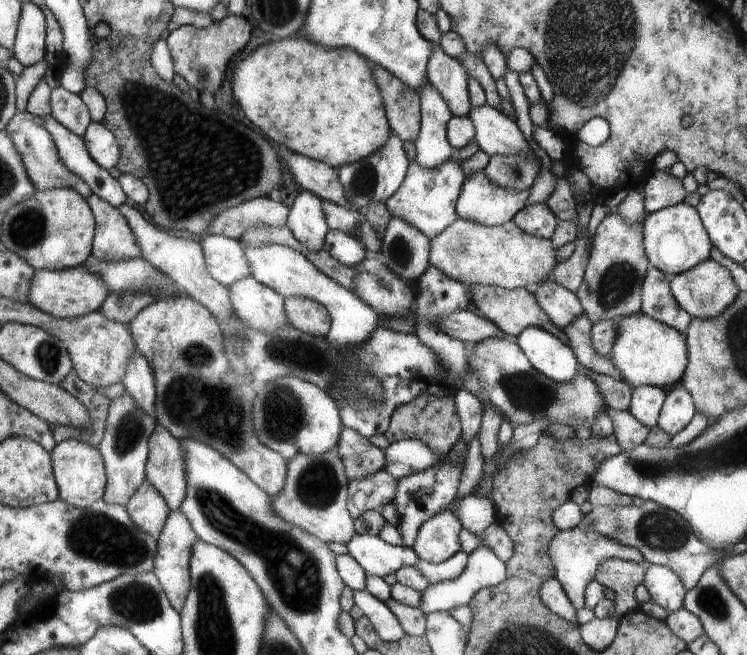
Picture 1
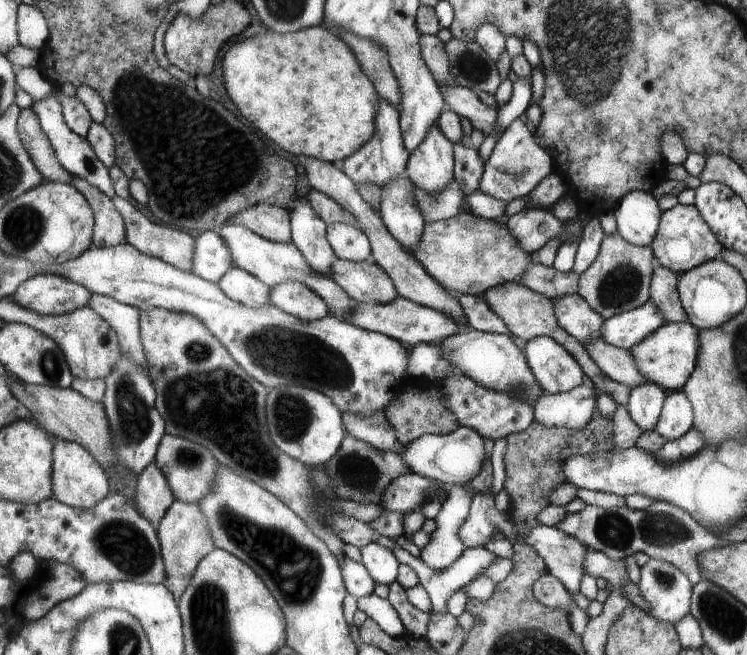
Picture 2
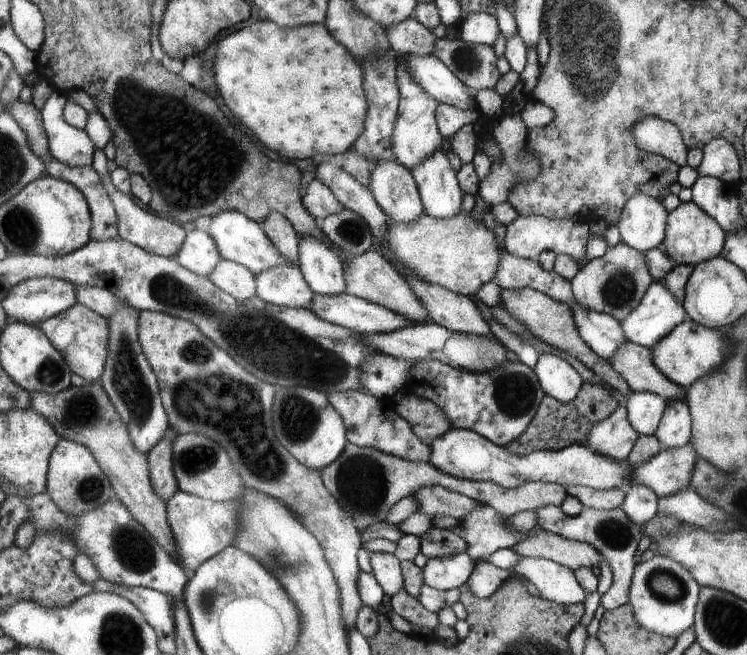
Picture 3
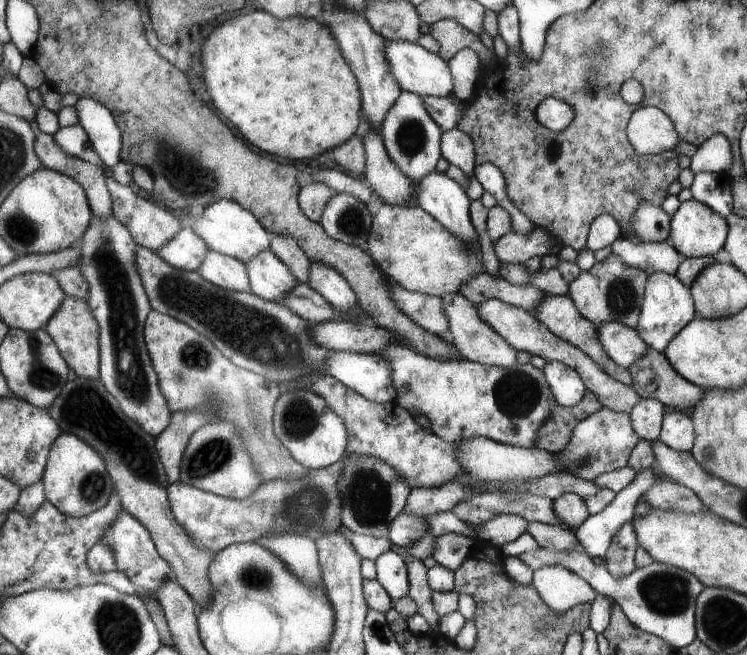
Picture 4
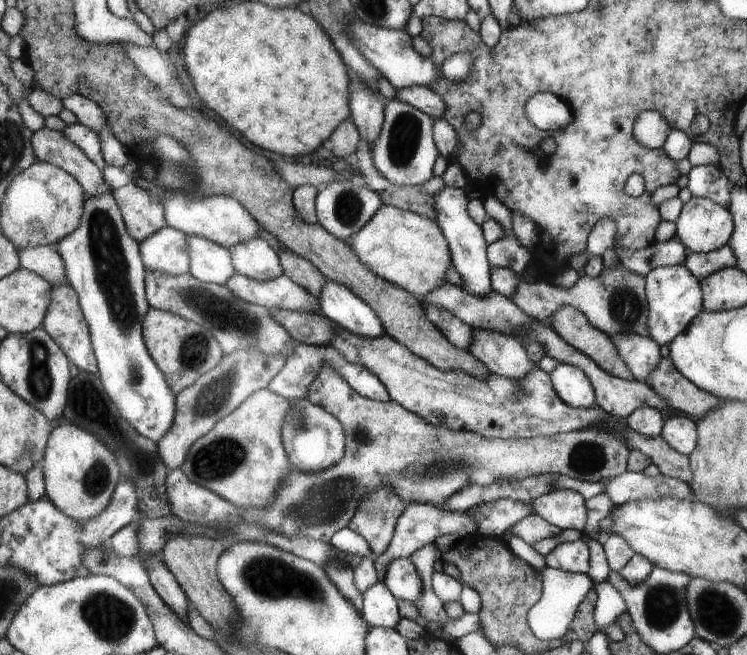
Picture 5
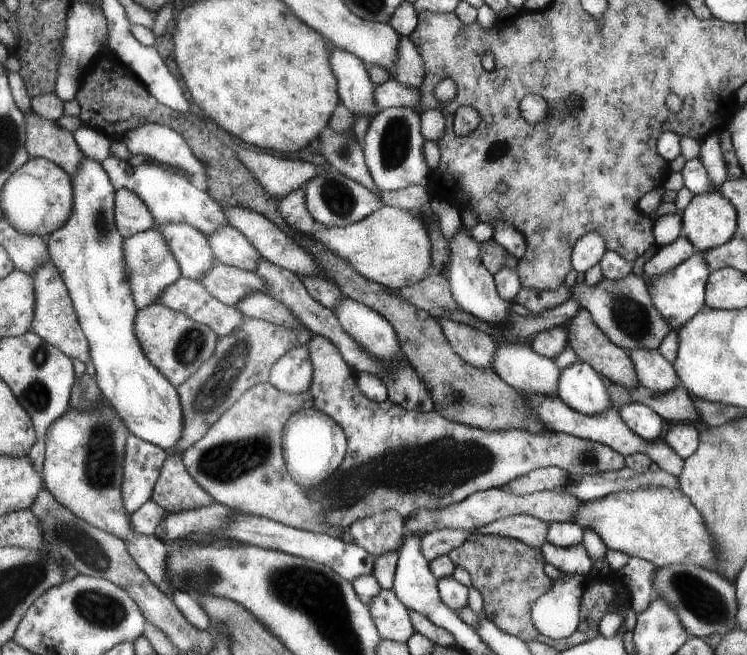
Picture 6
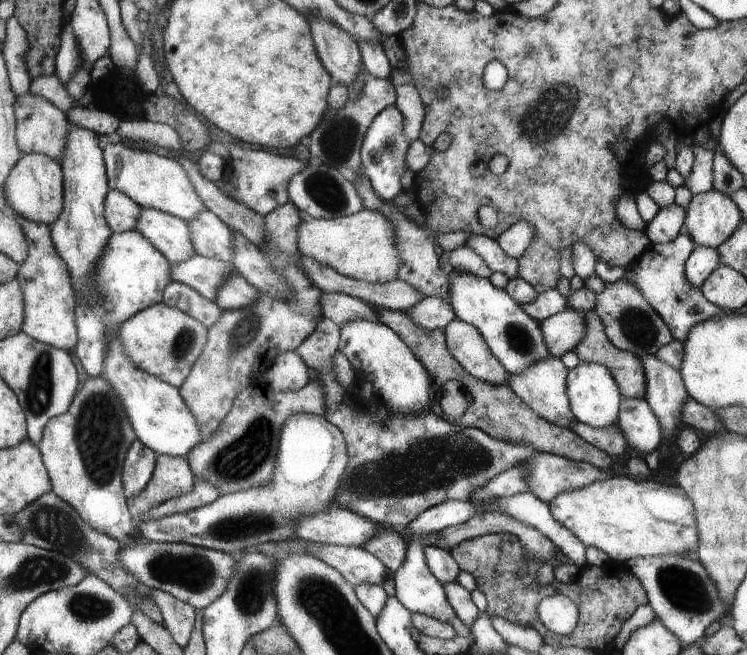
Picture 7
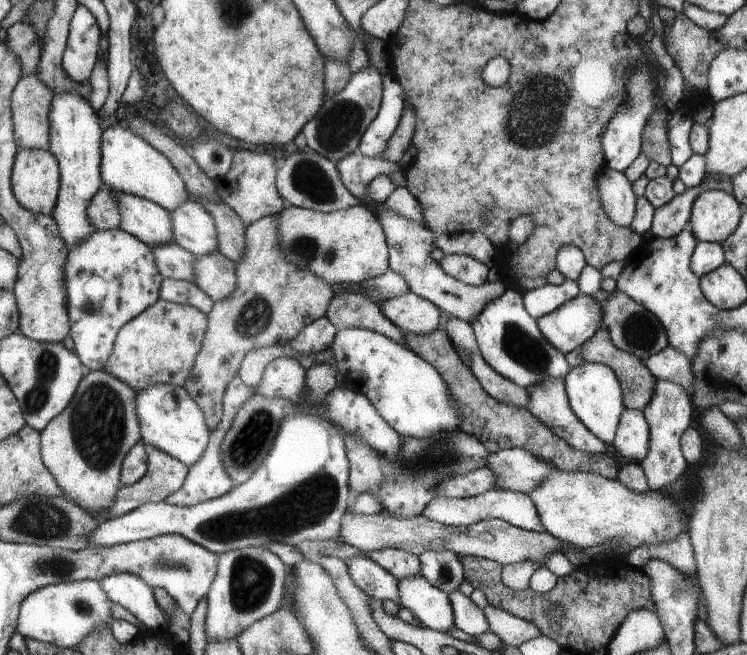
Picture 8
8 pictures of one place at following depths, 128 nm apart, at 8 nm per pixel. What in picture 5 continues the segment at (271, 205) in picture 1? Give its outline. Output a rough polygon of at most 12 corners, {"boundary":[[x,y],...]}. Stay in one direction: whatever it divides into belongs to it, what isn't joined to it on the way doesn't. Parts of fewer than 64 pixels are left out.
{"boundary":[[283,247],[284,275],[317,299],[326,279],[302,256]]}

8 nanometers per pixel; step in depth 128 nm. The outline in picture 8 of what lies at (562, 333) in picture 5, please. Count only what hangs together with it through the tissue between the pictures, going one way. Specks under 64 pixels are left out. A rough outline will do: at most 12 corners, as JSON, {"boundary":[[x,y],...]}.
{"boundary":[[608,329],[578,347],[585,363],[608,366],[619,378],[624,408],[651,400],[656,378],[612,343]]}

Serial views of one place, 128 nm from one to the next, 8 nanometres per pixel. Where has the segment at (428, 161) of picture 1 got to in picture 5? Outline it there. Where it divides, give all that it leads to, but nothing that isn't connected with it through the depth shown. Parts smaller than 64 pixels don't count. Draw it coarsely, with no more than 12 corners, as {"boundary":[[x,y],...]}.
{"boundary":[[460,186],[433,195],[453,270],[476,297],[491,291],[482,228]]}

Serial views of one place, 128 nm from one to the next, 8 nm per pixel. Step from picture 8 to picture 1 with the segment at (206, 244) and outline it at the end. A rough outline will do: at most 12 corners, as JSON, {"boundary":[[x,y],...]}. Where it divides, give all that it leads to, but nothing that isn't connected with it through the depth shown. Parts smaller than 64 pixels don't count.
{"boundary":[[284,297],[288,324],[324,337],[332,319],[311,299]]}

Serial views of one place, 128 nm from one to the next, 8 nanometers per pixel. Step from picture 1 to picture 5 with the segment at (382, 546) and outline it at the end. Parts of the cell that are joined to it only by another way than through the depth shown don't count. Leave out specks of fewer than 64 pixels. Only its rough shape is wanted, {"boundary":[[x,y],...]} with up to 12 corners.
{"boundary":[[409,557],[391,559],[382,583],[415,604],[421,581]]}

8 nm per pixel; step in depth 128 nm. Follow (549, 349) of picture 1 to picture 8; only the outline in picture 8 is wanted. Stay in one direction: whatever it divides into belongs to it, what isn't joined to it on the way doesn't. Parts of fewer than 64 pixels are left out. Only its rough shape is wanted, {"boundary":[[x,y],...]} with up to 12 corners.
{"boundary":[[582,362],[564,380],[576,417],[612,442],[624,410],[619,378]]}

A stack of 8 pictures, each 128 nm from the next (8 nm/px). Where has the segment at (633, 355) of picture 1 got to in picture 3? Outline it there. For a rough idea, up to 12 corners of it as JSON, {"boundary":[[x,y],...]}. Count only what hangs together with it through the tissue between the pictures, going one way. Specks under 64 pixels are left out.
{"boundary":[[686,318],[649,350],[686,388],[724,363],[730,335]]}

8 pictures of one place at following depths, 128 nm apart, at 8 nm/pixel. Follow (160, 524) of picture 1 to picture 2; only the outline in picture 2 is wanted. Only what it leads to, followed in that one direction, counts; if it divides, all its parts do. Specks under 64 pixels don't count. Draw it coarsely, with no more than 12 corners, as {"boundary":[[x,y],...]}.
{"boundary":[[154,460],[137,476],[132,507],[157,528],[174,502]]}

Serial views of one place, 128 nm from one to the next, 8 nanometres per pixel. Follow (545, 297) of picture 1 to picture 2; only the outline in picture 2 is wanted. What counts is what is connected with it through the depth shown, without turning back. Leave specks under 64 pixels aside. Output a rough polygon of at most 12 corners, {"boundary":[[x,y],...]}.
{"boundary":[[577,293],[552,300],[557,322],[581,344],[602,319]]}

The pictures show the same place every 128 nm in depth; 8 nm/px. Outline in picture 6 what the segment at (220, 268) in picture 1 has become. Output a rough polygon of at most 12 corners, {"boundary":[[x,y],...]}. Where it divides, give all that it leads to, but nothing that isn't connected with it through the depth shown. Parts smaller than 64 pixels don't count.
{"boundary":[[159,230],[124,237],[121,254],[135,308],[181,277]]}

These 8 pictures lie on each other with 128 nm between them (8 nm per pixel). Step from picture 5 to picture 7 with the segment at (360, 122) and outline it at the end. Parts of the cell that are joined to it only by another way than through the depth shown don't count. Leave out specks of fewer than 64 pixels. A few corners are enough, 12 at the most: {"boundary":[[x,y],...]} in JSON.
{"boundary":[[319,16],[312,39],[333,83],[347,87],[361,70],[357,36]]}

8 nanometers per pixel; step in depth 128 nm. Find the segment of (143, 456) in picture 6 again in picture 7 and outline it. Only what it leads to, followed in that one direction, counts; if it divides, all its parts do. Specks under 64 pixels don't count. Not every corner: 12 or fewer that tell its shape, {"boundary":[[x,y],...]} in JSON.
{"boundary":[[135,440],[124,457],[126,498],[152,479],[156,454]]}

